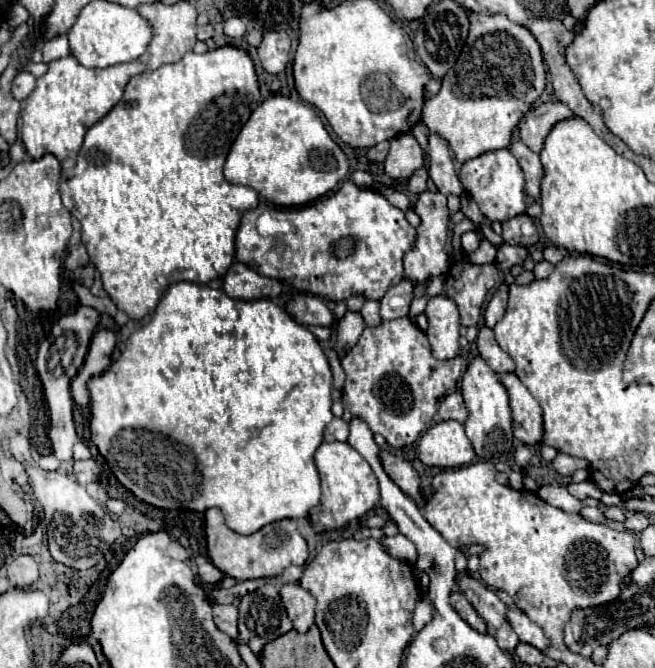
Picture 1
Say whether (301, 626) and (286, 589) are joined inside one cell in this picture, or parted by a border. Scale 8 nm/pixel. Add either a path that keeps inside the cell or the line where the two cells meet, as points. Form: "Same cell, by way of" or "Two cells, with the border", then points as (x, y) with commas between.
Same cell, by way of (306, 617), (306, 599)

